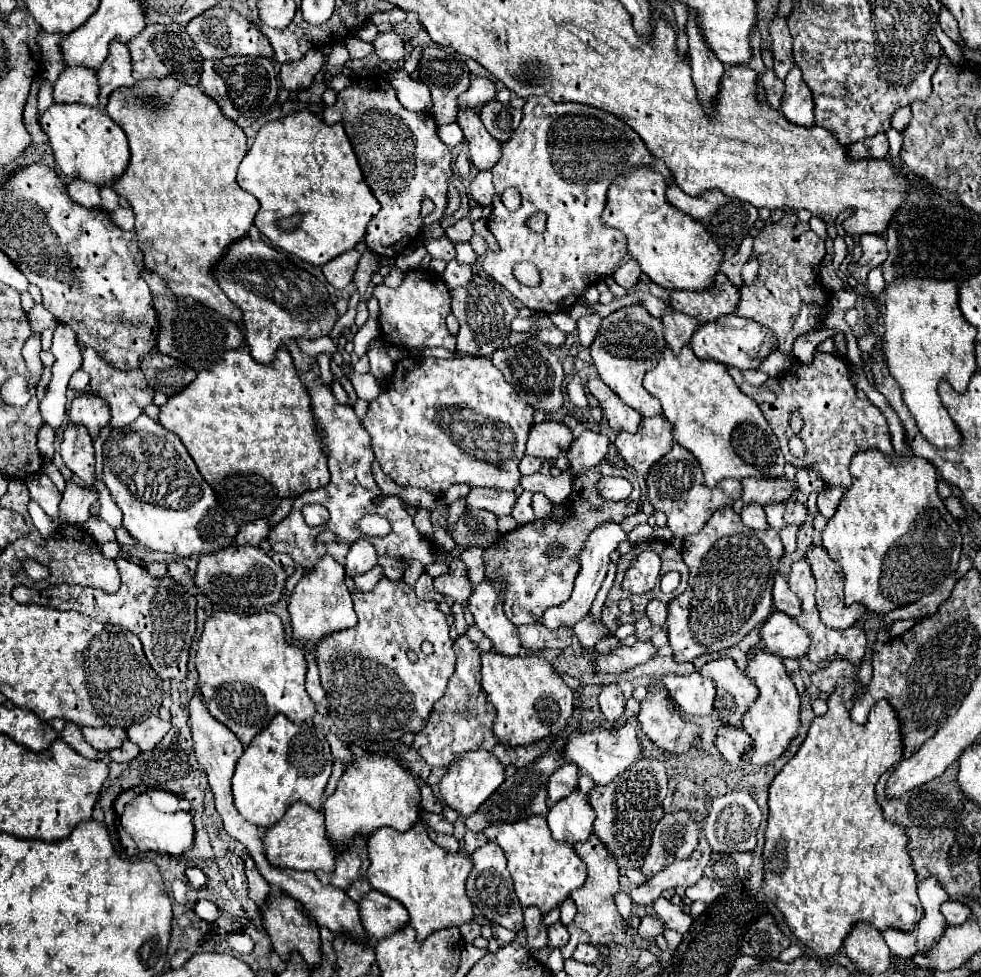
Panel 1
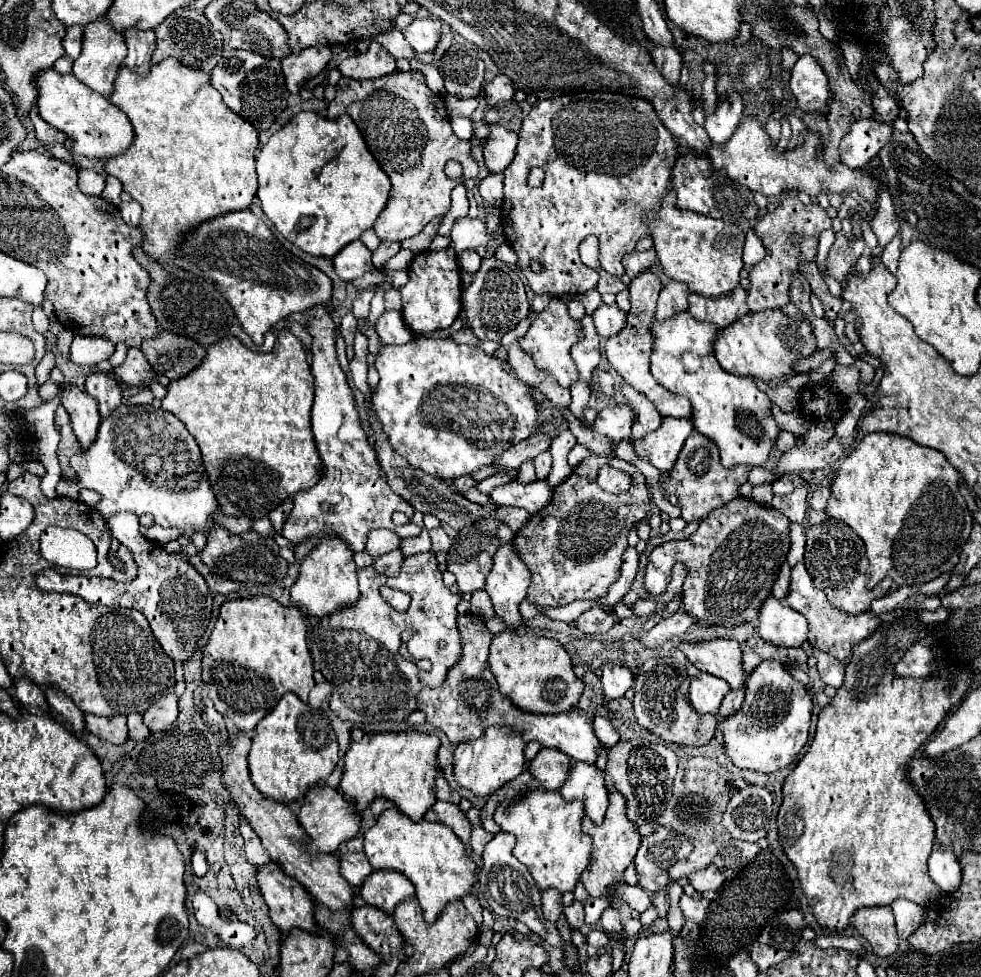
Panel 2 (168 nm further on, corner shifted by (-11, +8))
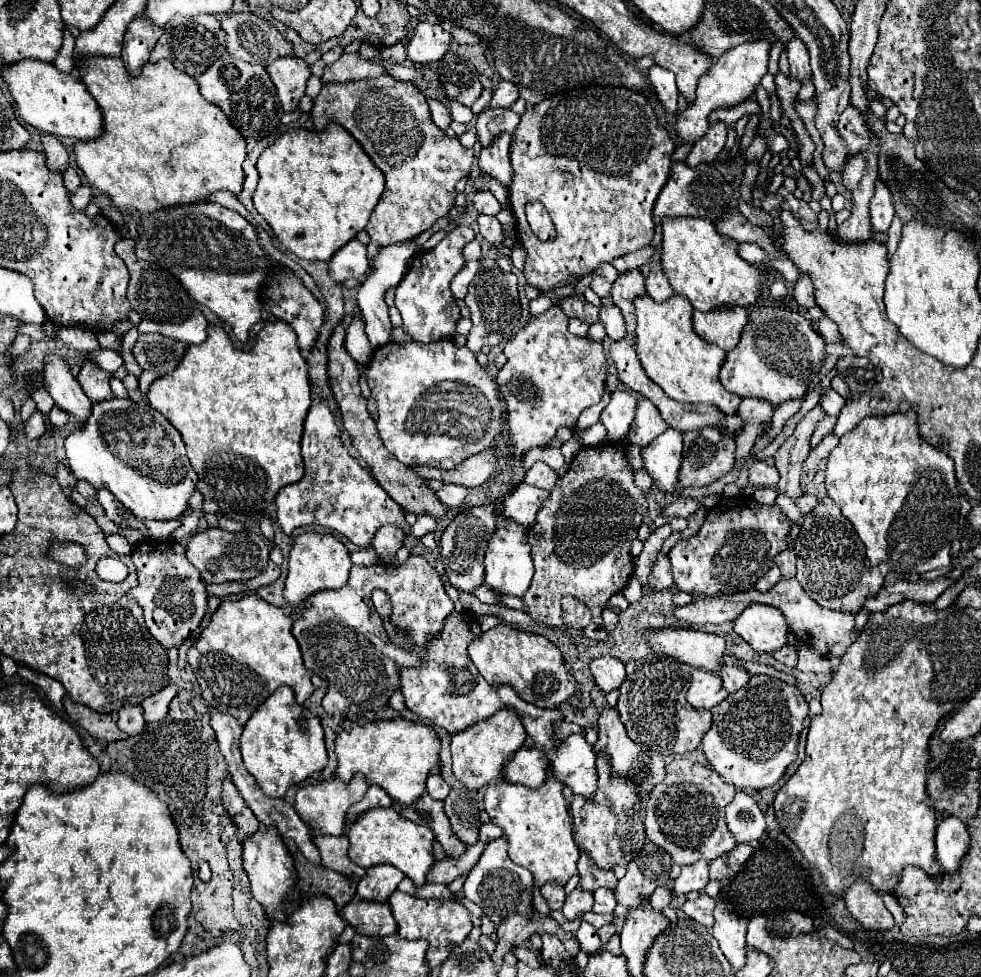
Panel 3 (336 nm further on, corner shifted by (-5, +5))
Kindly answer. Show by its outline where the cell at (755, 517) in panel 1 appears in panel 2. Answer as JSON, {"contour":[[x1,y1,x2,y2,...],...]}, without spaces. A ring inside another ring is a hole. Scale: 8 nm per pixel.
{"contour":[[763,483,763,485,753,487,753,499,755,499,759,505,771,507,771,497,773,497,773,491,771,491,771,485,769,485,769,483]]}

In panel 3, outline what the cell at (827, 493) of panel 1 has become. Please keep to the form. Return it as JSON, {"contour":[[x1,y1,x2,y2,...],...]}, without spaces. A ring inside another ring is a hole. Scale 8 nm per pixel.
{"contour":[[803,494,801,498,797,498,797,508,799,508,799,512,801,514,809,514,813,508,815,508,815,504,817,504,819,500,817,500,817,496,813,496,813,494]]}

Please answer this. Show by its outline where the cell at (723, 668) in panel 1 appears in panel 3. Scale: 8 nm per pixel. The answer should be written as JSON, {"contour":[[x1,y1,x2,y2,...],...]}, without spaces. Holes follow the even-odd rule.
{"contour":[[663,628,645,632,649,646,665,656,685,662,699,670,719,672,725,656,725,640,715,634,691,628]]}

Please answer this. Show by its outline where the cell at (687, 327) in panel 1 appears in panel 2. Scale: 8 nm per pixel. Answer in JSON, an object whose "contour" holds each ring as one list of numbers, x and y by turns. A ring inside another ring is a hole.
{"contour":[[665,281,657,301,655,319,669,319,679,311,687,311,687,295,689,295,689,289,685,287,685,283]]}

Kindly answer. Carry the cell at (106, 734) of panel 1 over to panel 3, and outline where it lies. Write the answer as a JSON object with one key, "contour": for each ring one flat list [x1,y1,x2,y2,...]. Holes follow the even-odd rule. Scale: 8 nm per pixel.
{"contour":[[65,696,63,704,69,718,75,720,81,728,85,728,95,740,117,742,127,738,127,734,117,728,117,714,95,714,91,708,83,704,75,704,69,696]]}

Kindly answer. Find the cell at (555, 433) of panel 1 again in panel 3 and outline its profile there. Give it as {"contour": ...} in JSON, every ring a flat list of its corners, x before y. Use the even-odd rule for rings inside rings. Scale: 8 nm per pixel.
{"contour":[[485,450,483,454,475,454,463,462,463,466,457,466,455,470,431,470,427,466,415,466,413,470,425,478,425,480,443,480,445,484,461,484,465,488,481,486,497,472,499,456,495,450]]}

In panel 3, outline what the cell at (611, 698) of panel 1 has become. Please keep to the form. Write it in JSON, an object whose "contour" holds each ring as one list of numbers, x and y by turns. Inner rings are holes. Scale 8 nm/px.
{"contour":[[611,656,595,658,589,664,589,670,595,678,597,688,605,694,611,690,617,690,621,686,621,682,625,680,625,664,617,658,611,658]]}

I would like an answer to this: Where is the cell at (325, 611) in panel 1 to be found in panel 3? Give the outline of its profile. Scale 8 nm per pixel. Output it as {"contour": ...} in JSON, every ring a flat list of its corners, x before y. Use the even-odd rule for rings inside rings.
{"contour":[[307,532,295,538,291,556,289,556,289,574,285,580,283,598,293,606,303,606,305,600,321,590,339,590,347,584,351,570,351,560,347,548,333,534]]}

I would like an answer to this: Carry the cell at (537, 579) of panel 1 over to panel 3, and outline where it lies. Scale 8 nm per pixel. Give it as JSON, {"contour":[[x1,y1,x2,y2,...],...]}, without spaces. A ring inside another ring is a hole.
{"contour":[[619,444,617,448,607,446,601,452,583,446,571,460,569,472,559,478,539,508,535,524,527,528,535,564,533,582,523,596,527,614,535,622,561,626,561,598,573,596,585,602,593,614,593,630,599,630,599,636,589,638,605,640,607,630,601,612,607,600,621,592,633,574,629,550,645,514,647,498,633,484,633,470,619,450]]}

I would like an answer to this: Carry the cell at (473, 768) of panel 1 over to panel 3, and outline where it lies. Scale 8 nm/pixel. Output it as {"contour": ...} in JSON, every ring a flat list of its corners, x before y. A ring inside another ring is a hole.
{"contour":[[501,710,501,714,493,714,491,718,477,722,471,730,463,734,455,734,451,738,451,756,453,756,453,774,455,778,469,790,479,790,493,780,505,780,505,764,513,758,513,754,525,742,525,730,519,722,519,716,509,710]]}

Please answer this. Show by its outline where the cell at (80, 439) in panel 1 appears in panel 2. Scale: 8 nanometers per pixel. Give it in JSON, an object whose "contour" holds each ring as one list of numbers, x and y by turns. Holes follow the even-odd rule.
{"contour":[[75,383,59,385,59,399,71,417,73,431,75,431,81,447,87,449,93,443,93,439,97,437,97,429,101,423,97,401,87,391,77,387]]}

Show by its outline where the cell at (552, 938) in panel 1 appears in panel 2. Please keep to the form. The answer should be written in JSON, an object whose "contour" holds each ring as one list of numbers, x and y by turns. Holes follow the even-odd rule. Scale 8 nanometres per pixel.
{"contour":[[573,901,569,907,565,907,567,921,571,925,575,925,577,929,583,927,583,907,585,907,585,903,581,903,581,901]]}

